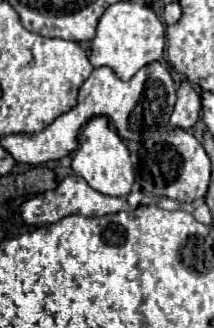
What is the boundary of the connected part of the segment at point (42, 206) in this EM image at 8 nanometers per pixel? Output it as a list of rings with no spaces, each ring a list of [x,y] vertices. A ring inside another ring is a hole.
[[[73,174],[73,176],[63,178],[55,190],[49,190],[49,192],[43,192],[43,194],[37,194],[37,196],[25,200],[25,202],[19,206],[19,214],[21,214],[21,218],[23,218],[25,224],[37,228],[37,224],[39,224],[39,226],[55,224],[55,222],[59,222],[61,218],[71,216],[71,214],[81,214],[81,216],[105,216],[105,214],[119,212],[121,208],[123,208],[123,198],[113,198],[113,196],[99,194],[99,192],[93,190],[81,176]]]

